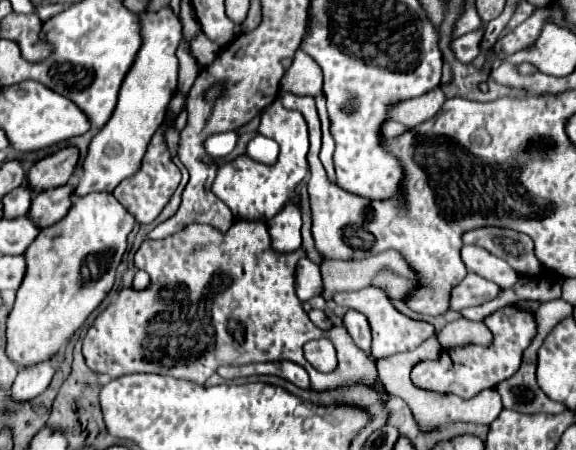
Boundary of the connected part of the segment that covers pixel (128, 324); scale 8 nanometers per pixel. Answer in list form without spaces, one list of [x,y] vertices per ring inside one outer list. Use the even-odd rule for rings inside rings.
[[[235,221],[227,233],[215,231],[215,227],[211,225],[193,223],[183,227],[179,233],[169,235],[167,239],[147,239],[135,253],[135,267],[149,273],[149,287],[143,291],[121,289],[117,301],[103,309],[87,329],[87,335],[83,337],[83,357],[93,371],[105,373],[111,379],[129,373],[159,373],[203,385],[223,363],[221,357],[225,349],[225,365],[247,365],[281,359],[295,361],[307,369],[313,389],[331,389],[353,381],[373,383],[375,365],[359,347],[355,347],[347,329],[331,327],[323,331],[315,327],[305,313],[303,303],[297,299],[293,273],[297,261],[303,255],[303,249],[293,253],[275,253],[269,245],[269,233],[263,221]],[[155,323],[165,325],[165,331],[161,331],[161,335],[153,335],[151,327]],[[321,337],[333,341],[337,349],[339,365],[331,373],[317,371],[303,355],[303,345],[311,339]]]

